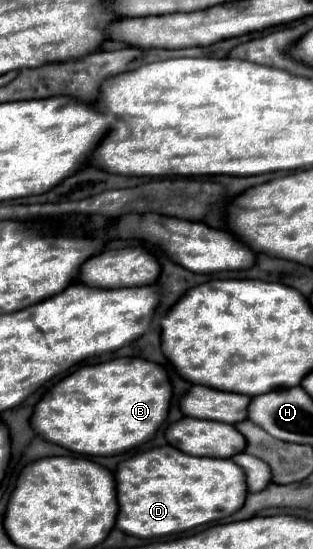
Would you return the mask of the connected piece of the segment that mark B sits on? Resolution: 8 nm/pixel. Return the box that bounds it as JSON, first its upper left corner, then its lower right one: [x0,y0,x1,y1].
[30,357,172,457]

